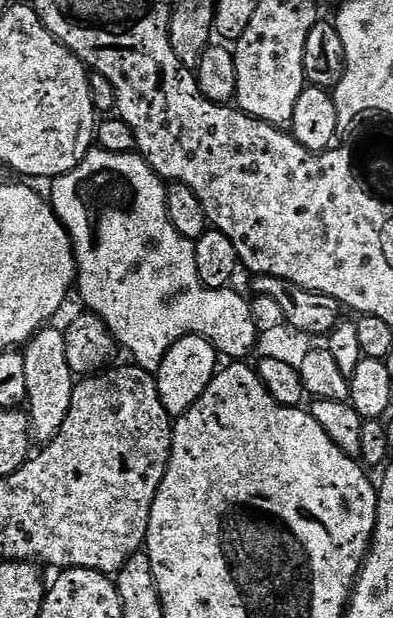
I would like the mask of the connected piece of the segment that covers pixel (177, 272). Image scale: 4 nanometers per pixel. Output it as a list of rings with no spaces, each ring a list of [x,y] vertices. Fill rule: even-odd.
[[[91,149],[66,175],[49,184],[48,202],[66,227],[74,244],[79,276],[77,290],[82,290],[86,307],[107,325],[117,346],[131,355],[133,362],[144,370],[157,372],[165,355],[185,335],[206,338],[219,356],[230,361],[242,361],[260,339],[260,332],[252,321],[250,303],[234,289],[214,291],[200,281],[196,269],[194,243],[176,233],[176,225],[168,217],[167,184],[158,178],[153,167],[138,153],[121,155],[115,151]]]

